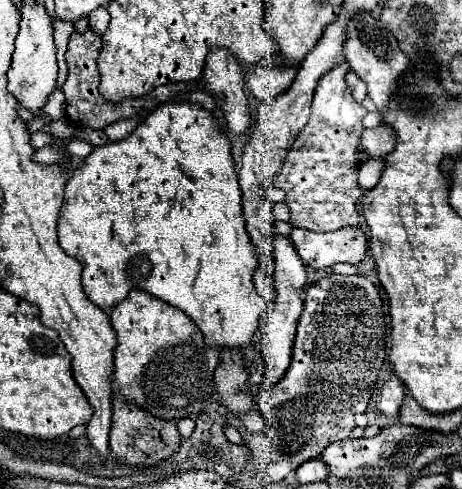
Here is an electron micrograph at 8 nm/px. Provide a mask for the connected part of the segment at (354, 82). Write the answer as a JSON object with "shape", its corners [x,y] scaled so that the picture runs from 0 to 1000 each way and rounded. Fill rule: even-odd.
{"shape":[[[753,147],[749,168],[753,168],[758,184],[762,184],[766,204],[771,204],[771,209],[784,209],[784,204],[792,200],[792,176],[788,176],[788,164],[779,164],[779,160],[775,160],[766,147]]]}

